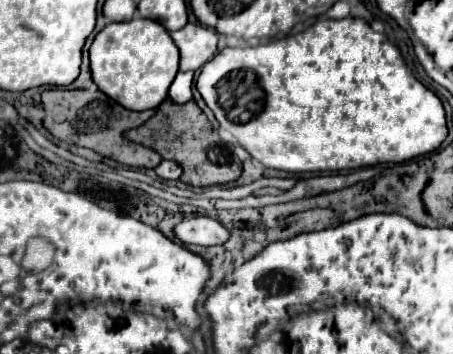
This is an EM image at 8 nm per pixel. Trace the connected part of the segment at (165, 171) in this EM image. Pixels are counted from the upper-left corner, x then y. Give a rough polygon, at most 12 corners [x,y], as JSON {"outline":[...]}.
{"outline":[[162,160],[154,168],[162,180],[178,180],[180,166],[170,160]]}

